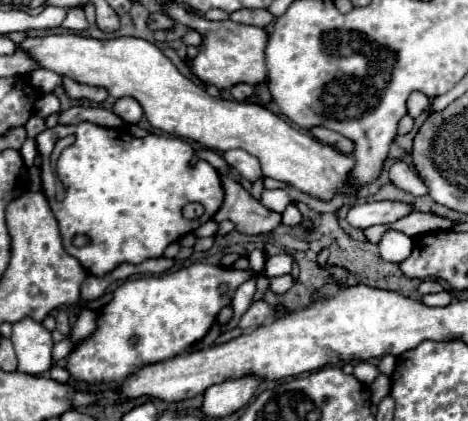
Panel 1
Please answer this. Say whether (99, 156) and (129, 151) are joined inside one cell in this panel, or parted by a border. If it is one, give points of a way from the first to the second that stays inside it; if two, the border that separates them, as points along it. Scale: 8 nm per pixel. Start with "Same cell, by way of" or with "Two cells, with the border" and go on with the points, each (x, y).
Same cell, by way of (126, 162)

